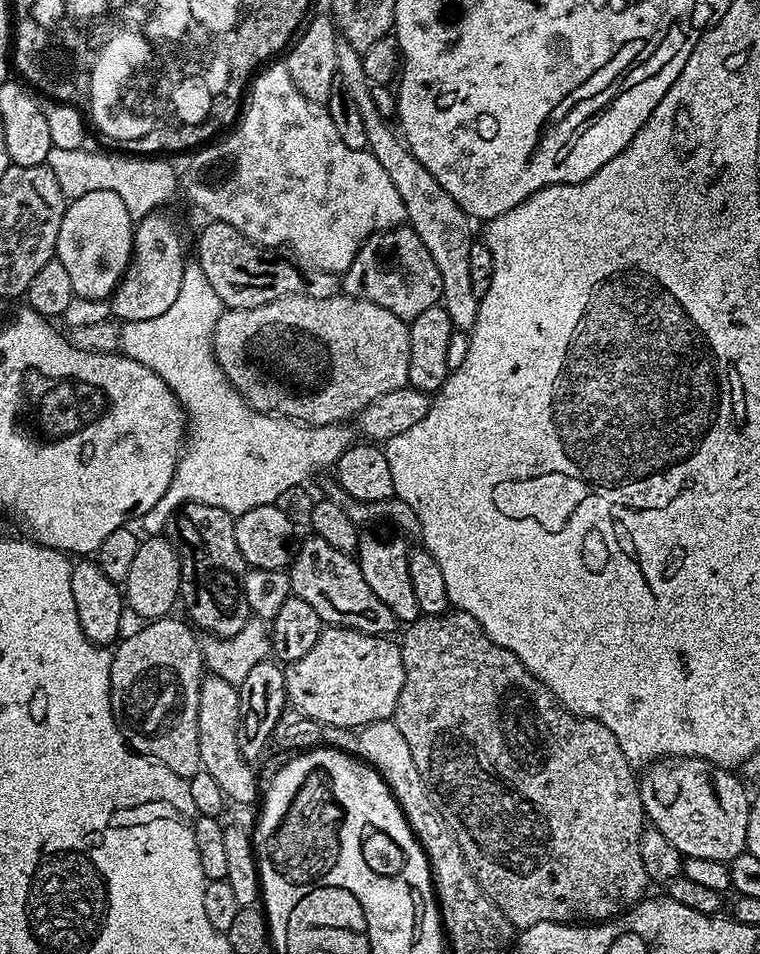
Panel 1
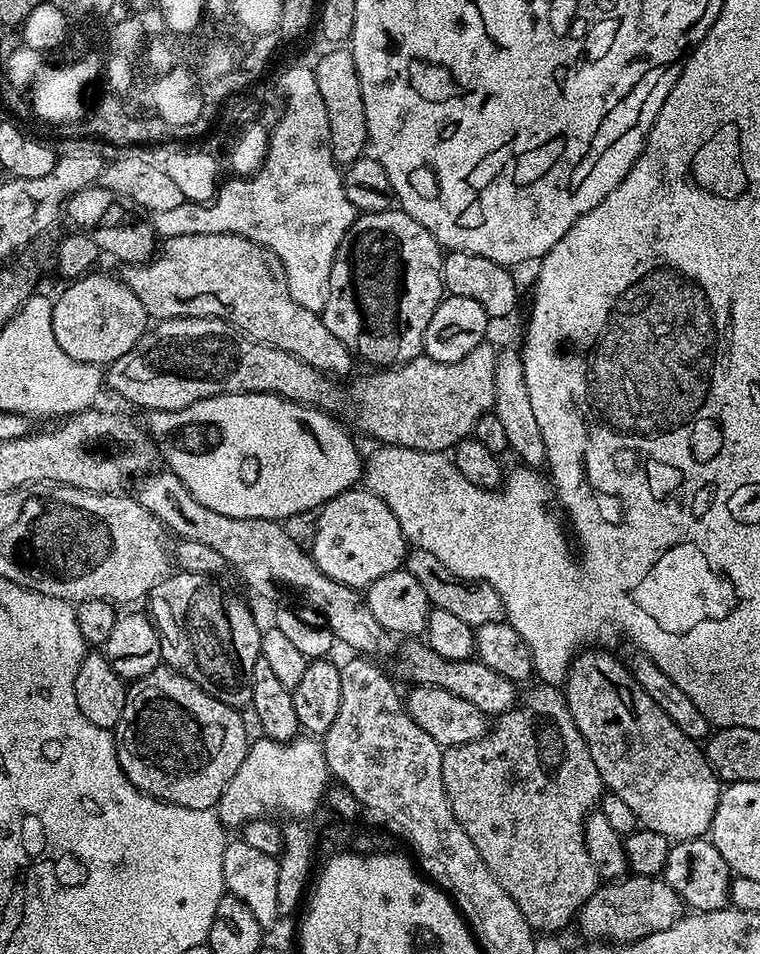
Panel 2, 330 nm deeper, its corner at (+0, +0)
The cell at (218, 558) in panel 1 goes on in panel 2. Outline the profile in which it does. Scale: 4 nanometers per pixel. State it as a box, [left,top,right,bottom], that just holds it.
[146,570,262,710]

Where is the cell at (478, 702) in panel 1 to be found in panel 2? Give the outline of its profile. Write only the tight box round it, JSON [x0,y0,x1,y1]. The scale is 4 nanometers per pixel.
[442,682,606,934]

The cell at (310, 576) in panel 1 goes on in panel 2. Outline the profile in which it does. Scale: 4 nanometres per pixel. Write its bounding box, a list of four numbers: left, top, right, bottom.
[400,642,517,718]

